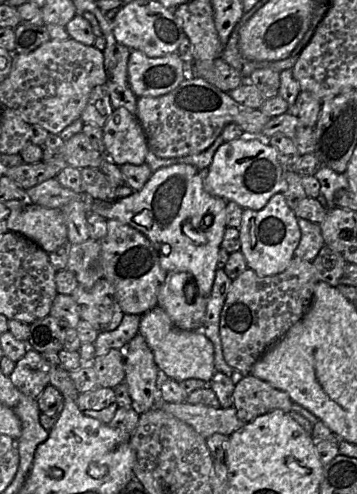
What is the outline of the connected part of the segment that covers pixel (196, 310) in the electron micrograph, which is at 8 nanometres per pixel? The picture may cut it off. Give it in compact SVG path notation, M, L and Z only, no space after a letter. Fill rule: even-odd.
M167 272L158 291L157 306L166 311L177 328L202 332L208 298L197 293L193 302L188 302L185 290L189 282L193 279L186 272Z

